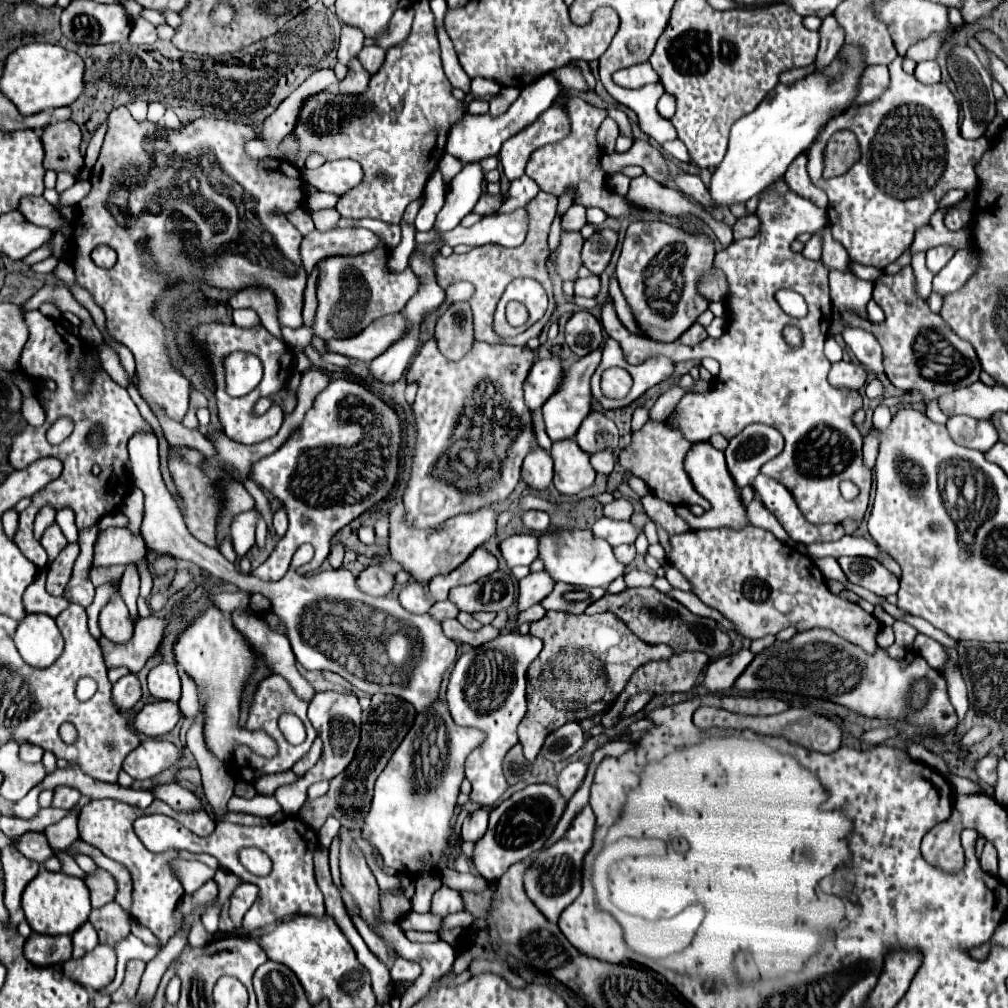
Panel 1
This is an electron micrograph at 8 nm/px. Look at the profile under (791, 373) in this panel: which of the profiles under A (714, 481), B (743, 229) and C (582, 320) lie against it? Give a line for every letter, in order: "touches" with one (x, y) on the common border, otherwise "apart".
A: touches (700, 441)
B: touches (758, 230)
C: touches (602, 327)

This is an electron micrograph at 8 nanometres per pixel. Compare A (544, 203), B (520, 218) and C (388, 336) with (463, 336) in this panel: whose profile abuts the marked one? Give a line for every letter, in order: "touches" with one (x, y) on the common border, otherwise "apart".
A: touches (472, 319)
B: apart
C: apart

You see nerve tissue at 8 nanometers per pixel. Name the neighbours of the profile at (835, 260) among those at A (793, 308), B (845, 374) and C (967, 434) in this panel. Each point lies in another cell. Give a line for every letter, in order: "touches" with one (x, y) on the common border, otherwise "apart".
A: apart
B: apart
C: apart

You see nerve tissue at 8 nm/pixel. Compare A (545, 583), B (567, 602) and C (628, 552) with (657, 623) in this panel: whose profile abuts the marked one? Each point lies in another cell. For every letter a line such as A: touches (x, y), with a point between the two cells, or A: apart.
A: apart
B: touches (594, 601)
C: apart

